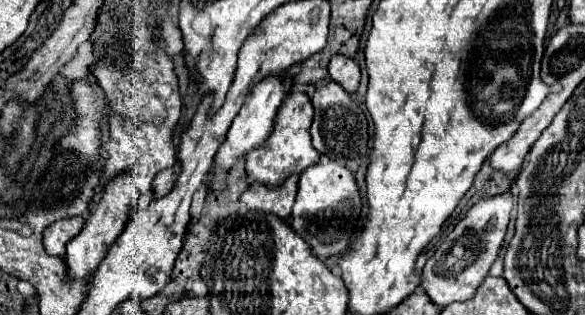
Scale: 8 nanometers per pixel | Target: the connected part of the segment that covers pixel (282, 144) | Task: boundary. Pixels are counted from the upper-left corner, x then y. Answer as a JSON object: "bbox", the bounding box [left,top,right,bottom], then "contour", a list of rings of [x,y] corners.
{"bbox":[246,91,320,189],"contour":[[[304,91],[288,93],[286,99],[282,101],[280,109],[278,109],[278,115],[276,115],[276,121],[274,121],[274,131],[266,139],[266,145],[262,145],[260,149],[254,149],[254,153],[250,153],[250,157],[246,157],[248,175],[254,181],[266,185],[268,189],[276,189],[292,173],[300,175],[306,167],[318,163],[320,153],[314,149],[312,137],[310,137],[312,117],[314,117],[314,107],[312,107],[308,95]]]}

